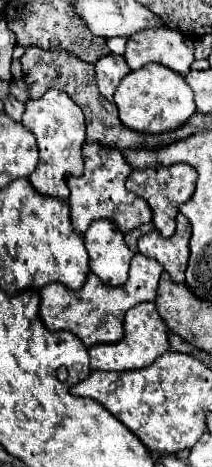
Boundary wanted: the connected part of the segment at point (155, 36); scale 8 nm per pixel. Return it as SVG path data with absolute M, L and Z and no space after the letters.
M147 28L127 38L125 60L131 70L143 68L149 62L163 64L177 74L185 76L191 70L193 42L179 34L177 30L167 28Z

